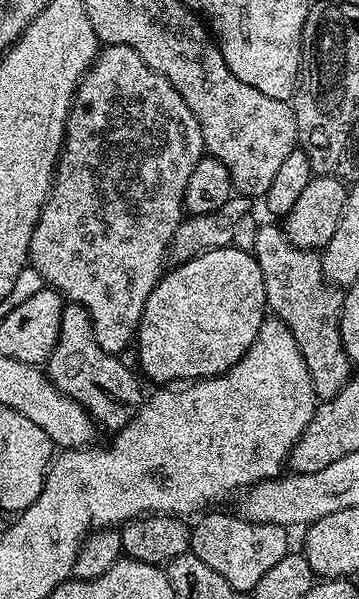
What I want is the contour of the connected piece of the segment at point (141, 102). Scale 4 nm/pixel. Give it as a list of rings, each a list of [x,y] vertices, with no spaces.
[[[103,45],[98,51],[98,57],[90,65],[89,72],[82,77],[77,92],[74,93],[74,106],[66,121],[64,149],[58,158],[58,167],[54,170],[54,183],[50,185],[50,195],[46,198],[44,208],[40,212],[40,220],[32,232],[28,262],[32,269],[40,272],[47,287],[57,290],[66,302],[79,302],[90,313],[90,318],[94,321],[96,344],[100,344],[104,352],[118,356],[123,353],[121,350],[126,350],[129,346],[131,349],[135,345],[144,304],[148,304],[152,288],[164,273],[164,267],[167,265],[165,262],[168,262],[170,252],[170,241],[184,217],[186,185],[192,176],[192,168],[196,168],[202,157],[204,147],[200,124],[196,116],[192,116],[192,108],[184,104],[184,96],[180,96],[180,92],[172,88],[167,78],[148,68],[148,64],[144,64],[142,57],[132,48]]]

